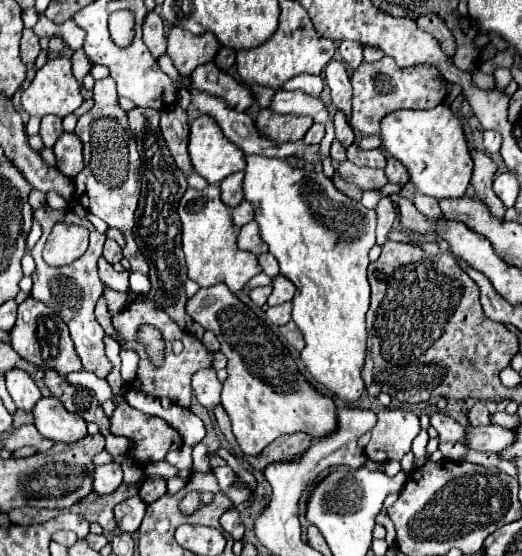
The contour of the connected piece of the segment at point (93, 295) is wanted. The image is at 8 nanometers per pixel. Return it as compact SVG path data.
M47 206L35 210L35 218L39 220L41 228L43 228L43 234L39 238L39 242L35 244L31 256L35 258L35 272L33 272L33 290L31 290L31 296L35 300L41 300L43 304L51 306L61 318L63 322L69 326L69 332L71 332L71 340L75 344L75 350L83 362L83 368L97 374L99 378L105 378L111 370L111 362L107 360L105 356L105 350L103 350L103 328L101 324L97 322L95 314L93 314L93 308L95 308L95 302L99 300L99 296L103 294L103 284L97 276L97 260L101 258L101 250L103 250L103 244L105 244L105 236L99 234L93 224L85 218L75 218L75 224L79 226L85 226L89 230L89 248L87 252L81 258L77 258L73 262L73 266L63 266L63 268L51 268L43 262L41 258L41 250L43 250L43 242L47 240L47 234L49 234L49 228L53 228L57 222L61 222L61 218L55 218L51 214L51 210Z

